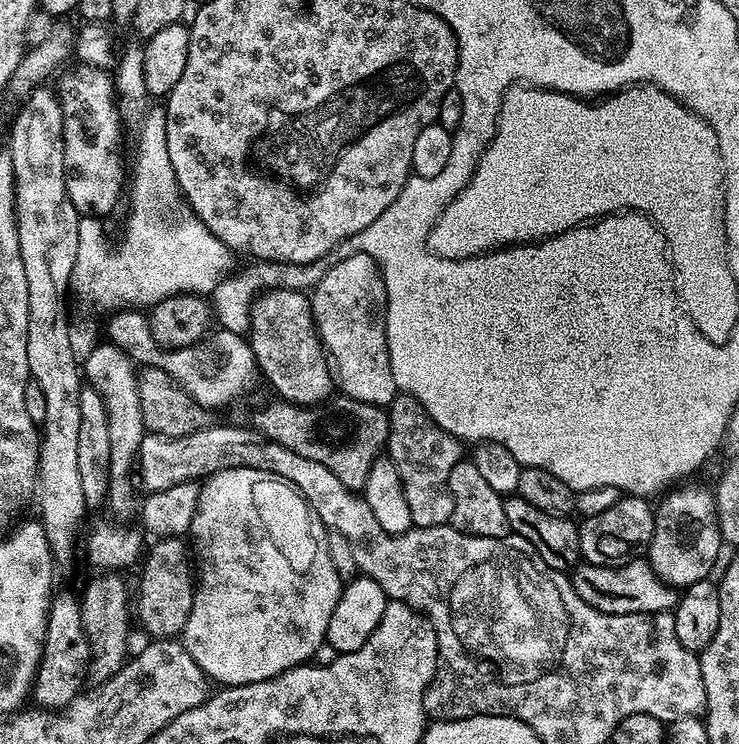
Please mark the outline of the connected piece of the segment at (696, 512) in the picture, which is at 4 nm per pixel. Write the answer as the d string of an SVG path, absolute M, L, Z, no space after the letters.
M679 488L669 491L660 508L658 504L655 509L654 535L647 546L646 559L663 584L683 590L694 582L708 579L710 566L714 566L722 541L713 493L704 488Z

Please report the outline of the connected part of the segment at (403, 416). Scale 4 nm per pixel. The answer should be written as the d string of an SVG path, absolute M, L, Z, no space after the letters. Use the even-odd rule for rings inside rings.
M397 394L387 405L388 442L386 455L394 462L398 478L402 478L402 490L410 505L410 518L418 528L447 524L452 519L454 498L448 489L450 470L465 455L465 445L458 437L451 436L435 424L426 410L412 396Z

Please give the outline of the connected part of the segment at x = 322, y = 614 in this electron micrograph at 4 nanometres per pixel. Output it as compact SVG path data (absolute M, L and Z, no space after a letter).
M223 468L215 472L200 484L200 497L196 503L196 513L192 519L190 548L201 560L198 564L198 579L192 593L192 609L190 618L186 618L186 626L182 633L184 649L194 658L194 662L204 671L209 681L217 680L217 685L231 686L233 684L249 684L262 682L266 678L274 678L286 670L296 668L300 664L309 663L315 657L318 646L325 643L324 635L330 626L330 614L334 614L334 606L338 606L338 598L342 581L338 578L338 570L334 570L334 562L330 562L328 553L329 529L314 514L306 498L289 480L275 476L272 472L254 470L253 468Z

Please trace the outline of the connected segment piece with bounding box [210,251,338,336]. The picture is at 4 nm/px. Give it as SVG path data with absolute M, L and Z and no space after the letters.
M333 251L326 253L322 258L316 258L314 262L308 263L282 263L280 261L255 261L244 270L235 271L217 284L210 293L210 306L214 318L220 322L219 327L232 333L247 335L251 331L252 308L251 302L256 296L265 291L274 289L294 289L296 291L309 291L325 277L326 271L337 265Z

